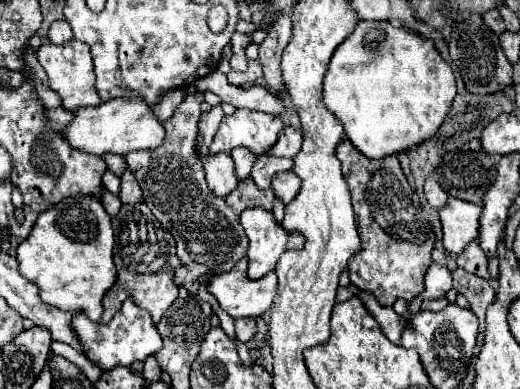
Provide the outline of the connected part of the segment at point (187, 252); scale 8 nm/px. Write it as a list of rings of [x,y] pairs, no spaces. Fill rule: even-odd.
[[[187,92],[173,116],[165,120],[167,134],[163,144],[155,150],[137,150],[125,156],[127,168],[135,174],[139,188],[143,190],[143,202],[177,242],[177,256],[183,262],[181,272],[177,272],[177,284],[185,286],[191,294],[197,294],[201,276],[227,272],[245,256],[247,238],[239,224],[239,214],[253,206],[271,210],[275,200],[271,188],[259,190],[251,178],[241,180],[237,188],[225,198],[217,198],[207,188],[203,164],[197,154],[201,102],[203,92]]]

